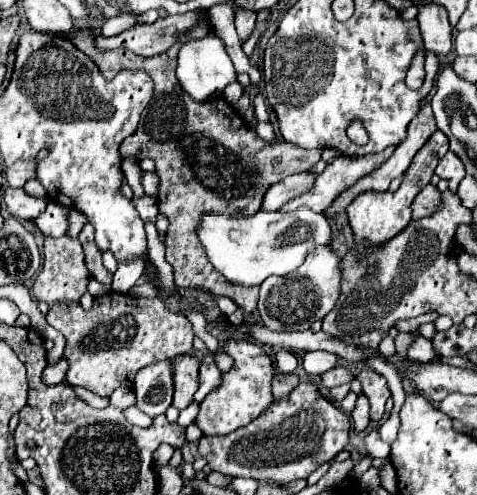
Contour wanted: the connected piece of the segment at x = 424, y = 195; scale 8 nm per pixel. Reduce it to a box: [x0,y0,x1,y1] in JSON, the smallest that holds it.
[412,183,442,220]

